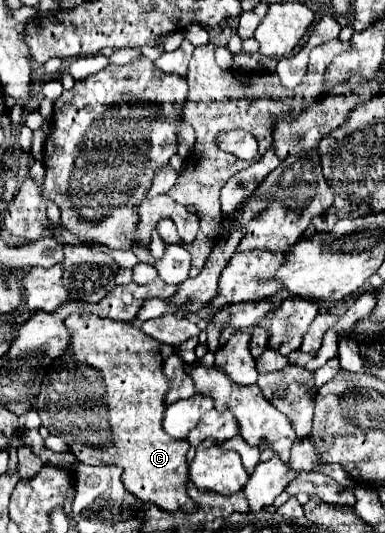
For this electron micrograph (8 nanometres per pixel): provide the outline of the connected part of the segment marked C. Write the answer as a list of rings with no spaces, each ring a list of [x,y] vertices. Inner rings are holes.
[[[71,315],[65,319],[69,329],[71,359],[55,359],[41,381],[37,411],[51,435],[61,437],[77,461],[87,465],[117,465],[123,469],[121,481],[137,499],[151,501],[159,509],[175,513],[195,513],[197,507],[187,495],[187,449],[185,439],[175,439],[163,431],[165,393],[169,381],[161,371],[161,343],[125,321],[111,321],[97,315]]]

